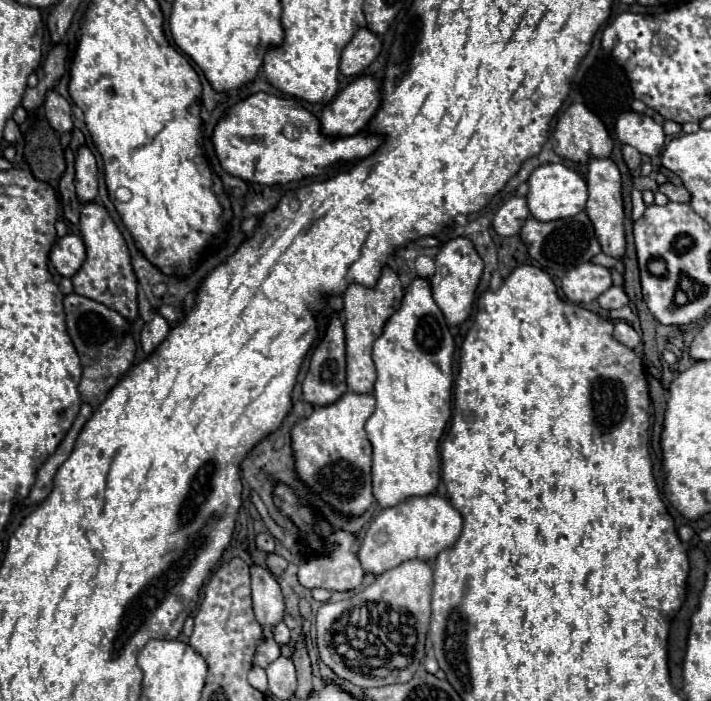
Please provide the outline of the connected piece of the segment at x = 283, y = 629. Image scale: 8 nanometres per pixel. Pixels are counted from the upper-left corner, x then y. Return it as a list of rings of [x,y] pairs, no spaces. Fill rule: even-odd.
[[[284,621],[279,622],[275,626],[273,632],[274,639],[279,645],[289,645],[289,643],[291,642],[291,634],[289,628],[284,623]]]

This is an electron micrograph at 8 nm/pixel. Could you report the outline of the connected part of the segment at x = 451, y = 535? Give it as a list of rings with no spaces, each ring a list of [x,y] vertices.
[[[434,494],[424,498],[408,498],[406,502],[386,508],[376,516],[362,544],[356,548],[356,556],[364,572],[380,576],[386,570],[392,570],[394,566],[400,566],[402,562],[414,558],[424,560],[428,564],[434,562],[442,550],[454,546],[460,532],[462,532],[462,516],[450,504],[448,498]]]

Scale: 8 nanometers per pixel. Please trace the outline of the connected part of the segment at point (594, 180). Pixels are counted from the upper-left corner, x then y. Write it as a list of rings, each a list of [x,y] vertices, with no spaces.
[[[592,158],[588,162],[588,204],[586,212],[594,224],[596,238],[600,242],[600,248],[604,254],[622,260],[626,252],[626,240],[624,240],[624,208],[622,208],[622,184],[620,184],[620,172],[612,160],[598,160]]]

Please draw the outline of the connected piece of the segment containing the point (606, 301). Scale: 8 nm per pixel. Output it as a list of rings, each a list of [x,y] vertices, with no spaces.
[[[612,286],[612,288],[608,288],[604,294],[600,294],[598,304],[600,304],[600,308],[604,308],[604,310],[622,308],[622,306],[628,304],[628,296],[626,296],[626,292],[624,292],[622,286]]]

